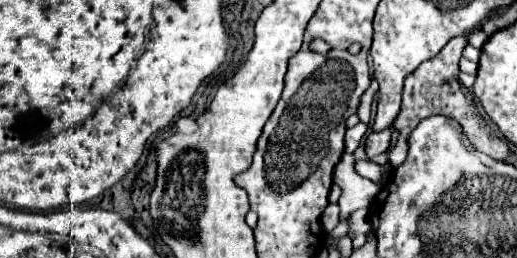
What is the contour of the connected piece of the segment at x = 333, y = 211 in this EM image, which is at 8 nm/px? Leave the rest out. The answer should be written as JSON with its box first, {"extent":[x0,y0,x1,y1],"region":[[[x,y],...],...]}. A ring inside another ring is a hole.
{"extent":[321,204,339,234],"region":[[[329,204],[321,216],[321,226],[329,234],[339,224],[339,204]]]}

